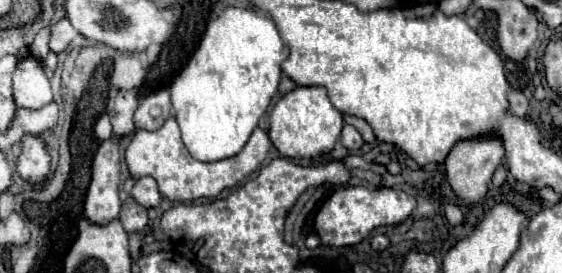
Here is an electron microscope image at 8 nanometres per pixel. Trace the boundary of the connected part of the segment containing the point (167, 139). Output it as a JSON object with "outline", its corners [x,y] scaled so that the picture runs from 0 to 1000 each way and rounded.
{"outline":[[[302,429],[281,480],[242,480],[224,546],[224,590],[228,590],[231,641],[238,656],[270,641],[281,663],[285,707],[292,722],[299,722],[302,736],[345,736],[356,722],[384,722],[399,692],[409,692],[420,670],[427,670],[434,648],[441,648],[441,634],[448,634],[463,612],[463,597],[477,568],[480,531],[484,524],[480,524],[477,487],[470,473],[456,465],[452,487],[445,495],[441,524],[434,531],[434,546],[423,568],[395,582],[395,590],[381,590],[381,597],[359,597],[359,590],[342,582],[342,568],[335,560],[335,546],[324,524],[313,436]]]}

